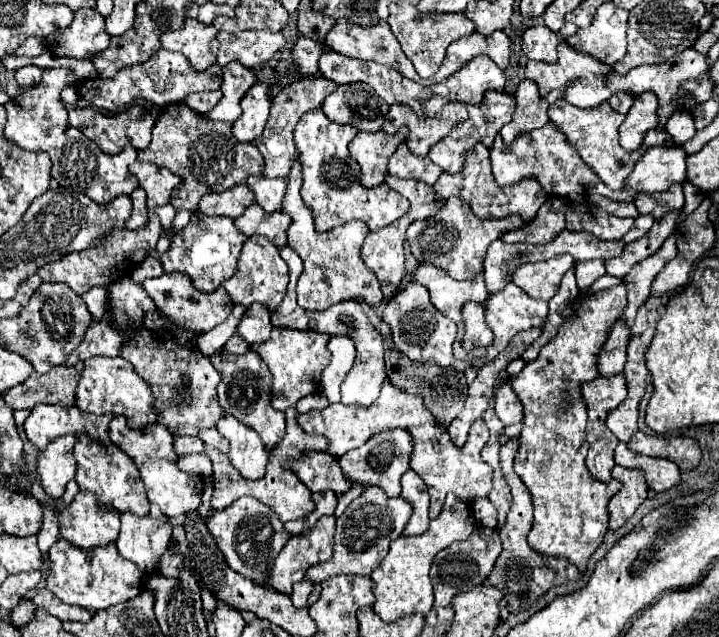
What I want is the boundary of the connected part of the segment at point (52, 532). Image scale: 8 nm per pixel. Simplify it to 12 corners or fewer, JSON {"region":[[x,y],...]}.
{"region":[[44,506],[44,526],[38,534],[42,556],[60,538],[58,512]]}

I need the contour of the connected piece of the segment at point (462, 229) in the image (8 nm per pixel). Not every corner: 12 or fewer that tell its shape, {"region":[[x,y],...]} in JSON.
{"region":[[450,198],[408,228],[418,262],[454,280],[482,272],[488,246],[520,216],[482,220]]}

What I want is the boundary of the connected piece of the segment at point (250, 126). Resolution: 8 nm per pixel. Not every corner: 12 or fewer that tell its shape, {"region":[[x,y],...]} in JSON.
{"region":[[254,84],[242,98],[236,140],[254,142],[272,106],[270,84]]}

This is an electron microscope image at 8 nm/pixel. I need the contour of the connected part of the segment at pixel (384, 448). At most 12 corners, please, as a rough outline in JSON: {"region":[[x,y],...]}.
{"region":[[382,430],[338,462],[348,480],[398,496],[410,432]]}

